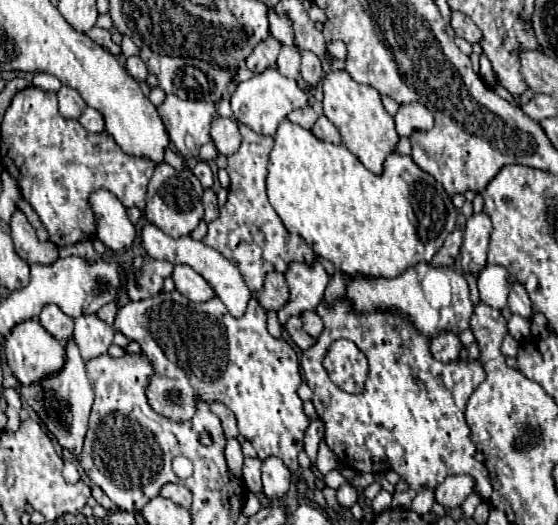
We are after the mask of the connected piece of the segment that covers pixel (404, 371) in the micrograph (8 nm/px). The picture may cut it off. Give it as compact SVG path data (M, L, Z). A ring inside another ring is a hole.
M341 299L337 305L329 307L321 303L317 307L317 315L323 319L325 329L317 343L303 351L301 357L301 367L303 367L303 377L309 385L309 389L315 393L313 405L319 413L319 419L325 423L325 437L327 445L331 451L339 457L339 461L353 469L353 471L365 471L365 465L371 465L373 471L385 473L393 469L395 473L401 475L401 479L409 485L405 493L401 493L401 499L393 499L393 509L409 509L413 497L423 489L423 487L437 487L445 477L449 475L471 475L475 481L473 491L483 499L489 501L493 489L491 481L487 475L487 469L483 463L475 461L475 445L469 439L469 427L465 423L465 403L473 389L481 381L485 381L485 371L479 365L479 361L455 361L455 363L441 363L435 361L431 351L429 351L429 339L423 337L405 315L393 315L393 313L383 313L377 311L373 315L353 315L351 305L347 299ZM337 339L349 339L353 341L367 357L371 365L371 375L367 379L367 387L359 395L351 395L345 391L337 391L333 381L329 379L326 370L322 365L323 358L331 341Z

